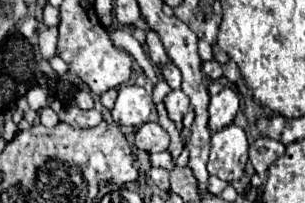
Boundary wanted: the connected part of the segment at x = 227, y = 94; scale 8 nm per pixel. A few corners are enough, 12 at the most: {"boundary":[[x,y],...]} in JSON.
{"boundary":[[224,87],[210,97],[212,133],[228,127],[240,107],[238,95]]}

